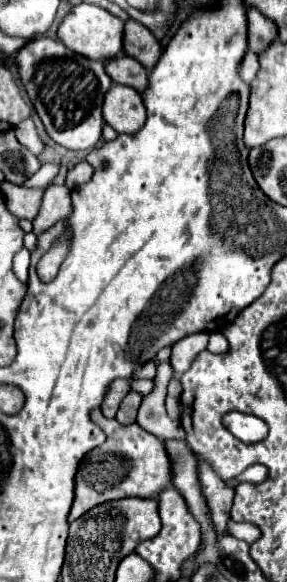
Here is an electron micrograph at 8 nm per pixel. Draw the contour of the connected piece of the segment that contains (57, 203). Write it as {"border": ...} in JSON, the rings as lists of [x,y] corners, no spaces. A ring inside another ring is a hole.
{"border":[[[49,186],[41,210],[33,220],[33,232],[39,236],[47,232],[47,228],[55,226],[55,222],[67,222],[71,216],[71,190],[67,186]]]}

